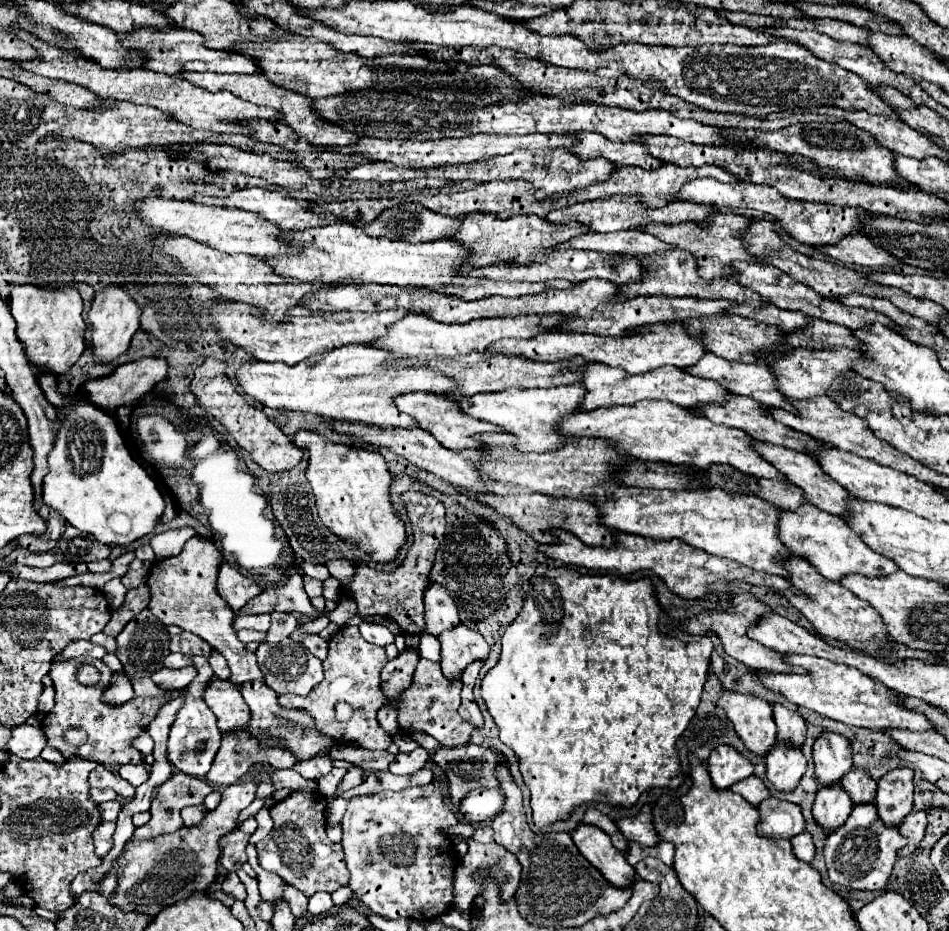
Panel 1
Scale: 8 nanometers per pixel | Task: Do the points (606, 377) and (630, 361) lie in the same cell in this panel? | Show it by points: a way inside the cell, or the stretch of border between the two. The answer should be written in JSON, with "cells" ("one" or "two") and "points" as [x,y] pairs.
{"cells":"two","points":[[587,363],[597,362],[606,364],[609,367],[618,367],[633,375],[645,374],[664,366],[684,369]]}

